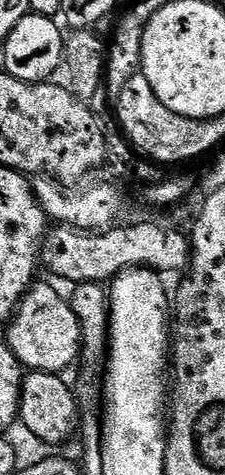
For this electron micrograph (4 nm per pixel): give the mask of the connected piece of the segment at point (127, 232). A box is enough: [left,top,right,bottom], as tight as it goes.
[43,222,191,284]

